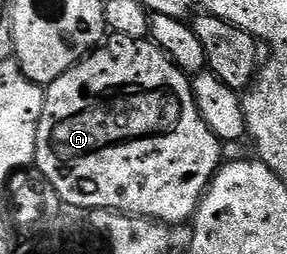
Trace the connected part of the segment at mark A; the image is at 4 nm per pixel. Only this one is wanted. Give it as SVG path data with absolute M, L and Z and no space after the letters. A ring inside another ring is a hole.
M118 38L113 41L107 41L101 48L73 66L71 70L64 72L64 76L60 76L55 82L45 87L46 103L38 125L33 165L50 181L52 188L56 188L56 192L67 207L79 206L78 210L82 212L98 209L114 210L120 214L132 214L135 218L154 218L158 222L167 224L189 223L197 212L202 197L206 195L206 190L210 187L214 175L223 165L223 143L210 131L208 124L200 116L191 79L175 66L173 60L161 48L155 46L153 41L140 38Z

